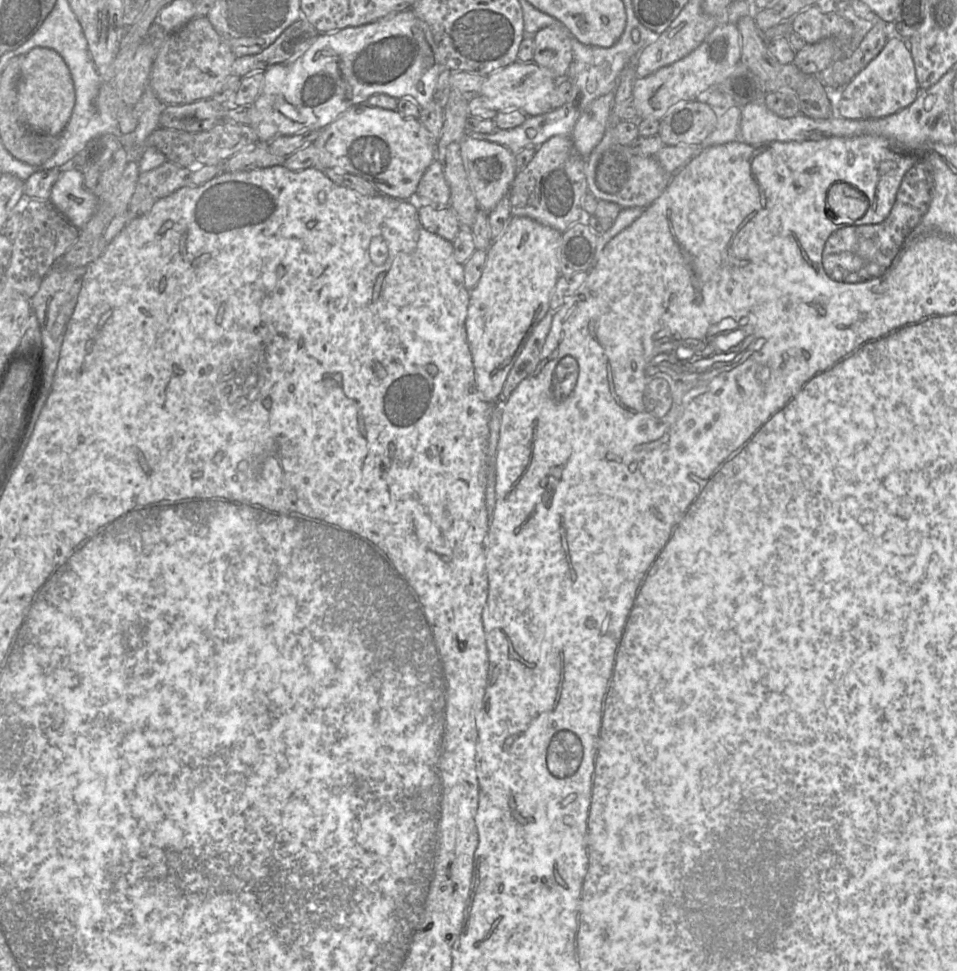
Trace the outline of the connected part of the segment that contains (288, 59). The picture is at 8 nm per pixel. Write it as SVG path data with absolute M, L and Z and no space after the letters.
M301 18L262 52L237 57L232 66L232 75L243 78L252 73L264 73L276 64L291 63L305 53L319 34L311 24Z

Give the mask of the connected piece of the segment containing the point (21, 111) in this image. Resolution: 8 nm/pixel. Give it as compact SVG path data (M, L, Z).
M34 48L24 55L17 85L17 113L29 130L45 135L60 135L75 103L75 91L69 69L63 59L49 48Z

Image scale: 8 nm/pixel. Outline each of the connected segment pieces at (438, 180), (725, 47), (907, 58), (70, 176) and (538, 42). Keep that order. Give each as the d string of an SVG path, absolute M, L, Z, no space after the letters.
M434 160L423 174L416 197L423 203L449 206L450 188L444 176L443 166L438 160Z
M729 22L718 24L686 57L660 68L645 78L636 78L632 101L640 119L660 121L674 105L701 99L721 83L740 61L740 34L737 25Z
M891 37L880 53L838 91L835 97L831 93L832 114L836 113L839 117L850 120L877 119L908 107L920 92L909 40Z
M77 167L62 170L51 189L49 200L79 230L90 220L98 207L98 199L85 188Z
M546 27L533 35L533 62L549 70L557 79L566 76L569 65L573 61L571 34L566 27Z

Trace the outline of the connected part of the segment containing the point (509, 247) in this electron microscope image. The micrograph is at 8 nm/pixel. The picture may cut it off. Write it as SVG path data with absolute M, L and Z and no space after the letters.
M511 217L503 233L493 240L477 285L470 291L465 321L477 388L486 402L494 403L515 361L536 325L550 310L549 302L560 276L559 257L562 233L529 217Z

